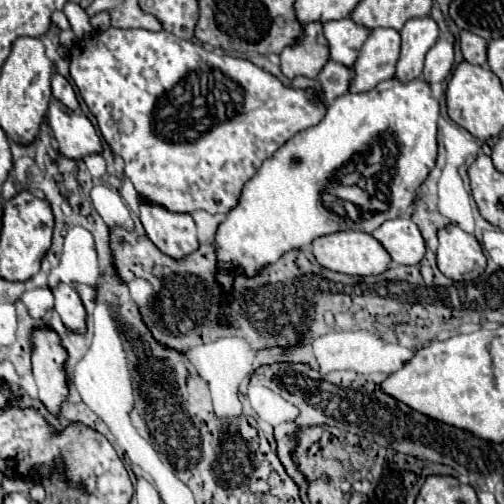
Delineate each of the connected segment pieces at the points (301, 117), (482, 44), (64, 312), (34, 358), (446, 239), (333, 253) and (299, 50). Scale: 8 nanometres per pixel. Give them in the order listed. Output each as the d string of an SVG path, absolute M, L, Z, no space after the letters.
M109 27L105 31L93 33L81 41L77 41L69 49L69 59L71 59L71 77L73 77L75 85L79 87L79 93L83 97L83 101L87 103L89 111L95 115L99 129L103 133L103 139L111 147L113 155L123 159L125 177L129 177L133 181L139 199L153 203L153 205L161 205L173 213L193 213L193 211L203 209L211 215L215 215L215 213L225 215L229 209L233 209L233 203L237 203L237 195L241 193L241 187L257 173L257 167L261 167L261 163L269 155L273 155L285 141L289 141L295 133L307 129L307 125L317 125L319 113L325 111L323 103L313 101L311 89L285 87L277 77L259 69L257 65L253 65L247 59L237 59L231 55L223 55L223 57L213 55L211 51L205 51L201 45L187 41L187 39L181 39L181 37L175 37L169 31L155 33L155 31L147 31L147 29L115 29L115 27Z
M461 31L459 43L461 43L461 53L465 61L473 65L481 65L481 67L487 63L487 41L485 39L481 39L479 35L471 31Z
M57 285L57 289L53 289L55 295L55 311L61 315L63 325L79 335L87 333L87 311L81 303L81 297L77 295L77 291L71 285Z
M37 327L31 333L31 363L33 363L33 377L39 389L39 401L45 405L45 409L53 415L61 415L61 405L69 399L69 375L67 375L67 351L61 345L61 337L51 327Z
M449 223L437 231L437 237L437 265L445 277L461 281L465 277L477 277L483 273L487 261L479 241L473 235Z
M339 231L339 233L317 237L313 241L313 255L325 269L331 269L335 273L345 273L345 275L379 275L387 269L391 261L389 253L381 247L381 243L377 243L373 235L361 231Z
M309 23L303 27L303 35L283 49L281 71L287 79L295 79L299 75L315 79L327 61L329 49L325 47L323 25Z

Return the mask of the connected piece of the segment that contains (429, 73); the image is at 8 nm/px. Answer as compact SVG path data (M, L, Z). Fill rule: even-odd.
M439 39L425 57L425 69L423 69L423 79L433 85L433 83L443 83L449 71L453 69L453 39Z

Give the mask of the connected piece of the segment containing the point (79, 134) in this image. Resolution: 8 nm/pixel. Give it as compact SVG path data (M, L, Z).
M57 99L51 101L47 121L55 133L55 141L59 151L69 159L83 159L89 153L101 153L101 139L93 127L93 123L73 111L63 111Z

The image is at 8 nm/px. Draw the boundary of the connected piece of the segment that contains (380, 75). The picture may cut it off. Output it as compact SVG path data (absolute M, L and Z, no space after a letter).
M373 29L353 63L349 93L365 93L377 83L391 79L399 55L399 33L393 29Z

